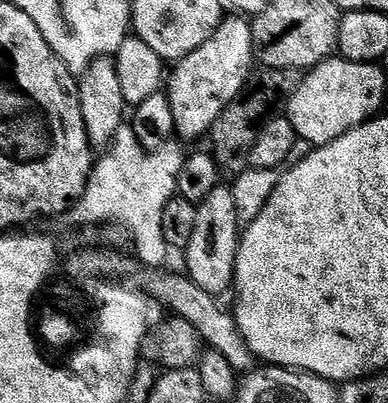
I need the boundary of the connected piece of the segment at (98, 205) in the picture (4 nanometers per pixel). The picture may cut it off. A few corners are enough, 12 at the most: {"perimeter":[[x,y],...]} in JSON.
{"perimeter":[[130,124],[93,165],[66,228],[126,228],[150,270],[185,151],[146,151]]}

